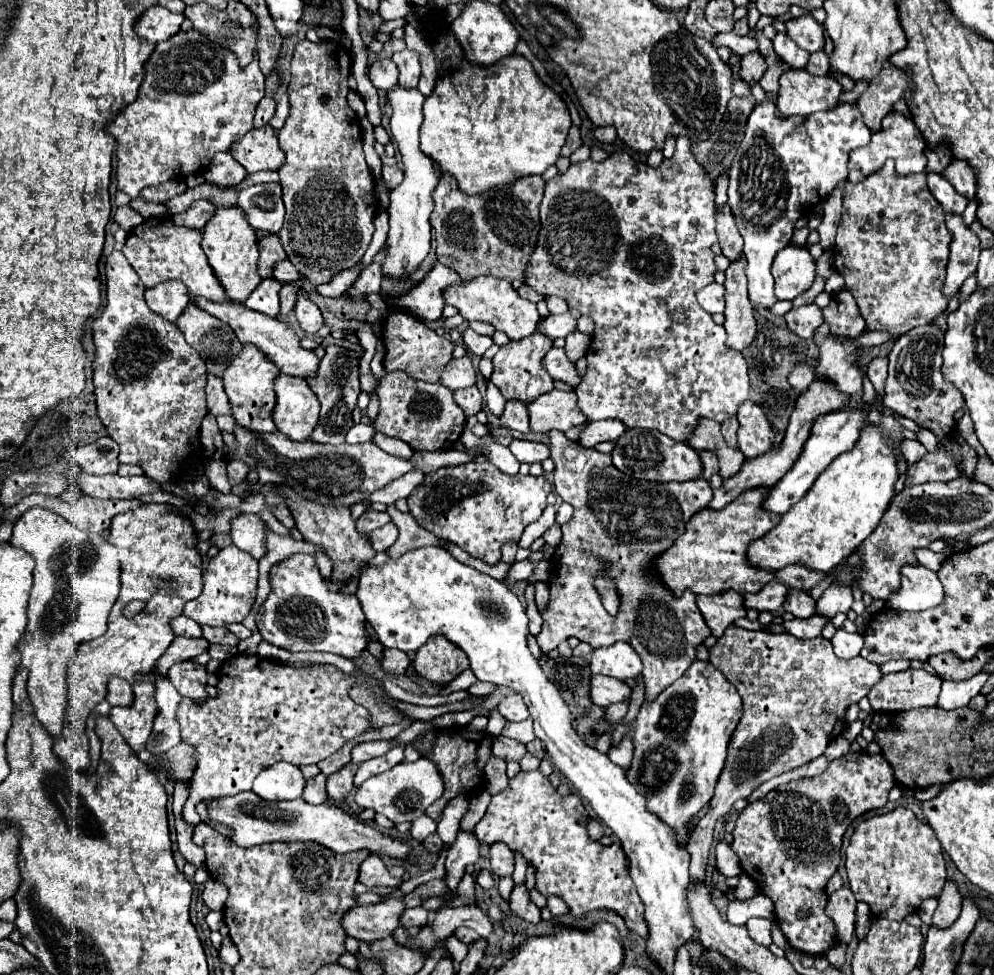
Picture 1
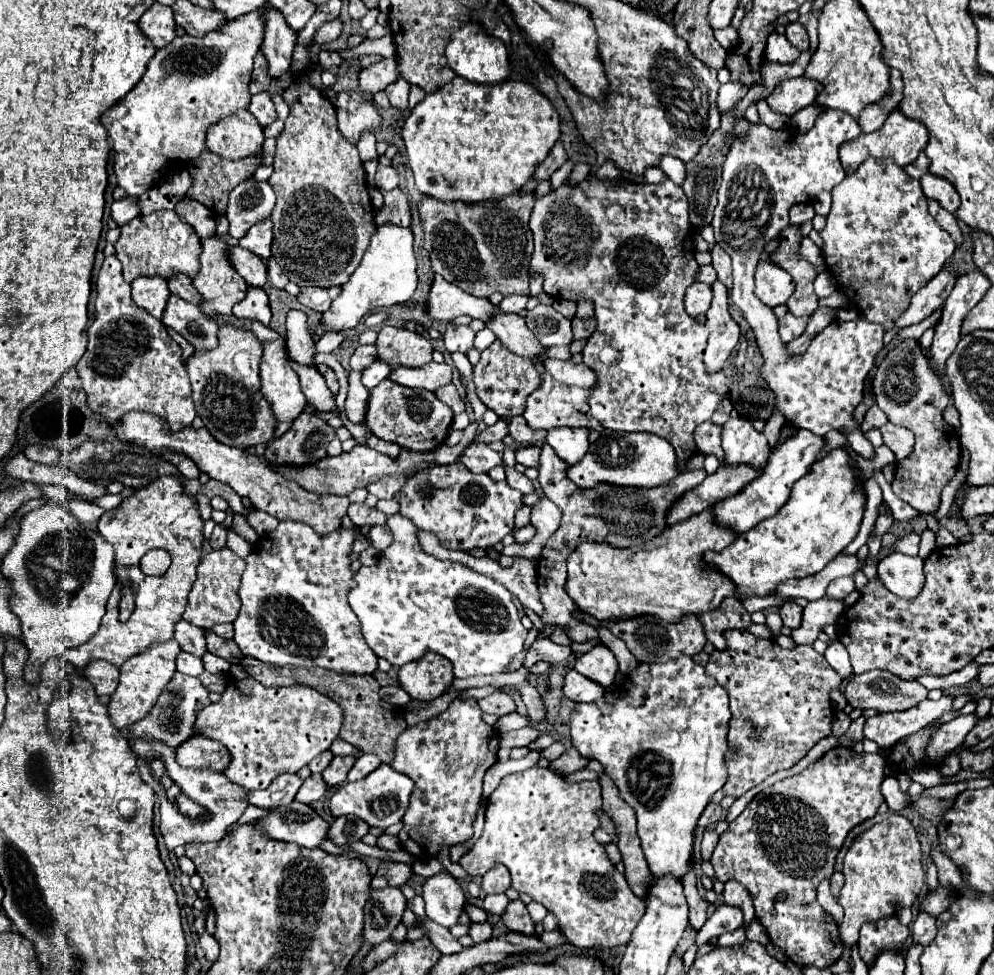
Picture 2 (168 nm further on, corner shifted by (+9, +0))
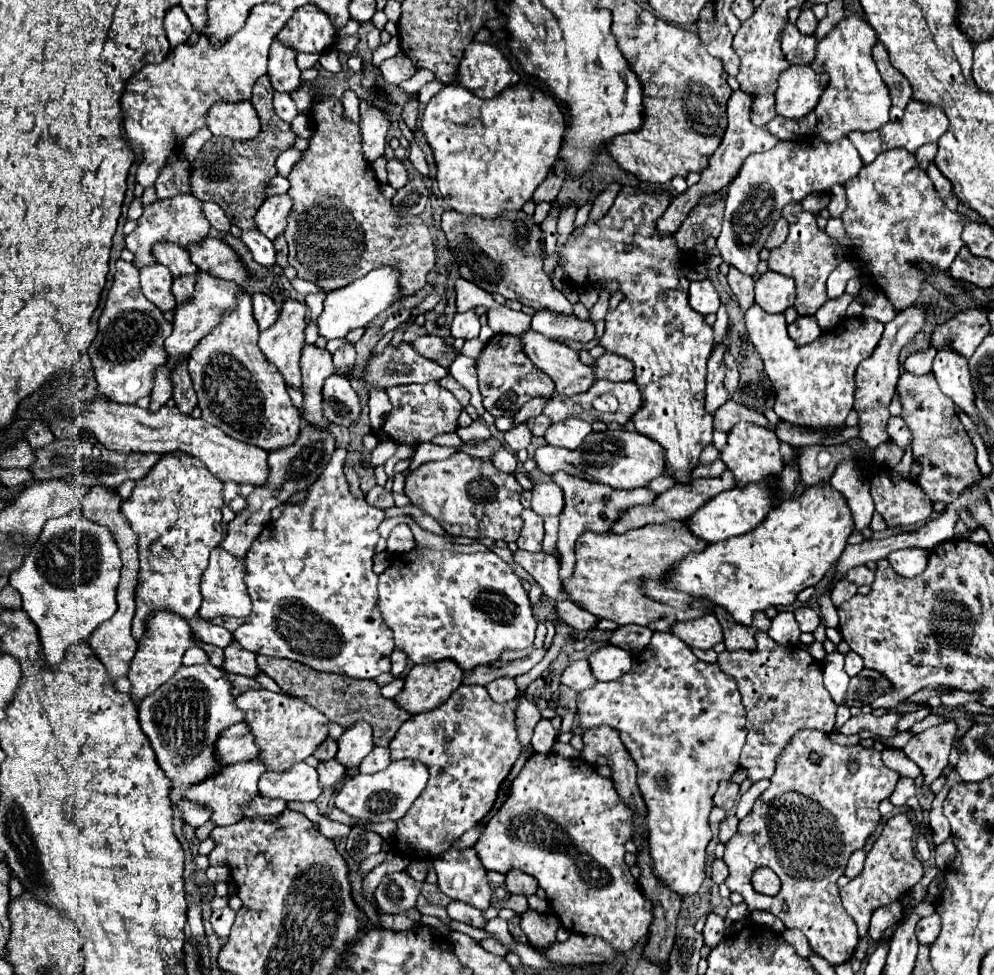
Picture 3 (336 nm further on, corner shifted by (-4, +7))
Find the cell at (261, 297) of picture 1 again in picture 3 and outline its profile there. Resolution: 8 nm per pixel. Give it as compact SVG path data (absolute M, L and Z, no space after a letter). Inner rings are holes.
M254 293L252 295L254 301L254 319L258 321L260 331L268 329L272 323L276 323L276 315L278 315L278 307L274 303L274 299L266 293Z

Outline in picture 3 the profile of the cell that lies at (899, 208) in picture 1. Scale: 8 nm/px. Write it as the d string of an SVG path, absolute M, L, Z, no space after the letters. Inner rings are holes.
M904 149L878 155L874 163L864 165L844 187L848 207L840 219L852 243L852 255L860 261L860 271L884 291L896 311L910 307L920 297L926 281L926 273L918 263L930 263L934 269L948 271L962 249L958 213L942 203L926 171Z

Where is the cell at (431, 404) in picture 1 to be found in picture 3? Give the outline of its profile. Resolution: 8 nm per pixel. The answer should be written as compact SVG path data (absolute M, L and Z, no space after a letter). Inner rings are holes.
M436 381L426 385L390 387L388 397L392 403L392 411L384 417L382 431L396 443L416 447L420 443L432 441L436 435L458 429L458 415L462 411L462 405L456 401L456 397L450 391L442 389Z

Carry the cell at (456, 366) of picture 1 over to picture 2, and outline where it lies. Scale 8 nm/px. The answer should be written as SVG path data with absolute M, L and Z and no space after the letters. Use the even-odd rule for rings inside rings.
M429 362L419 368L409 368L409 366L397 366L387 374L387 380L393 380L401 386L407 388L425 388L425 390L437 390L443 384L451 382L453 368L449 364L437 364Z

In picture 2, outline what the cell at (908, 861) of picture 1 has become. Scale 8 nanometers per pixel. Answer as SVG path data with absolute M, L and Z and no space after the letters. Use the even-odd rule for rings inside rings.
M893 814L857 836L845 856L843 874L845 886L841 888L837 902L843 906L845 916L839 924L839 934L843 944L853 946L863 922L875 922L895 914L899 908L913 906L915 898L925 886L925 868L921 862L917 832L911 820Z

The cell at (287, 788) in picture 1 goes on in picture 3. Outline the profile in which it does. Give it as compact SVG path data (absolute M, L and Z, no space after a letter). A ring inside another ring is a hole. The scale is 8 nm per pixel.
M296 763L286 773L266 771L260 777L258 789L264 797L280 797L284 801L316 801L322 793L316 769L306 763Z

